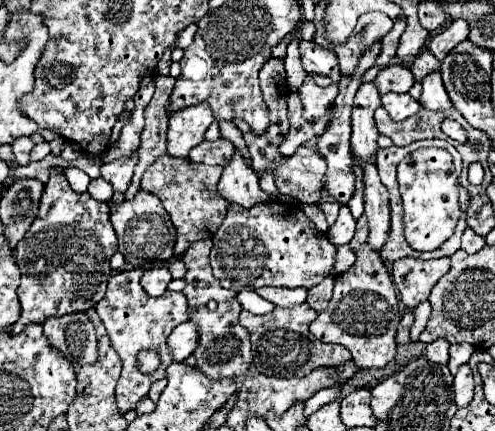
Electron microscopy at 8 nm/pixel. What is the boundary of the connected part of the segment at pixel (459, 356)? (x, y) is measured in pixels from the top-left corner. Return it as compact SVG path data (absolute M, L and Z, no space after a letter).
M455 343L455 345L449 347L449 353L451 353L449 369L451 369L453 375L457 373L459 365L463 365L463 363L469 361L469 357L471 357L473 351L475 351L475 347L473 345L467 345L467 343Z

